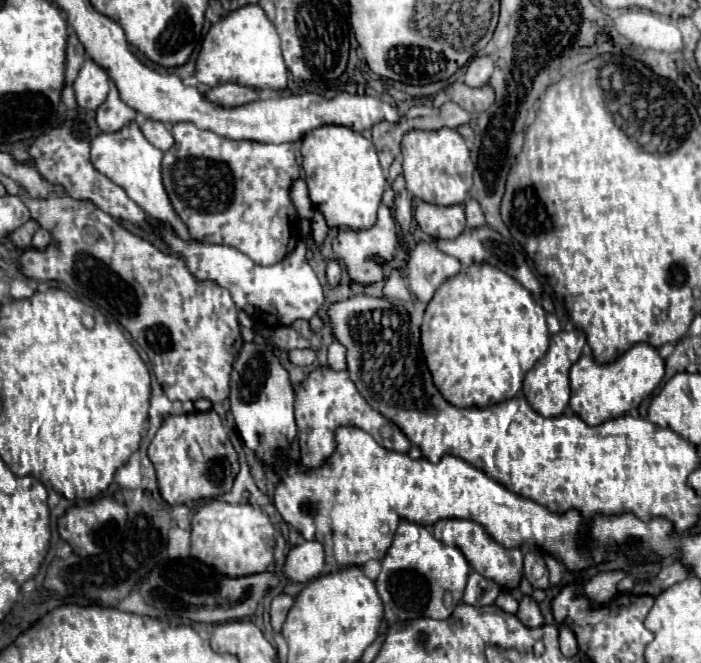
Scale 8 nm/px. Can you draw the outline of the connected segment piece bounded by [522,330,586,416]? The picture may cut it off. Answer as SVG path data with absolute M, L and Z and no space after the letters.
M562 330L558 334L552 336L550 340L550 348L544 354L544 358L540 358L532 370L526 372L524 376L524 396L528 400L528 404L540 412L542 416L560 416L566 406L568 406L568 398L570 398L570 382L568 382L568 370L570 366L580 358L580 352L586 344L586 336L582 330Z

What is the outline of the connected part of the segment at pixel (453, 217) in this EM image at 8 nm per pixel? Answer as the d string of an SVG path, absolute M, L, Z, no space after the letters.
M420 202L414 210L414 218L418 226L432 238L456 238L466 228L462 204L436 206L436 204Z

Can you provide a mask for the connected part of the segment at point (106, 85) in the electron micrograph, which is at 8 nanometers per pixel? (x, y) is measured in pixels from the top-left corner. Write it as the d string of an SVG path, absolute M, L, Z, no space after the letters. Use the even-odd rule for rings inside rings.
M86 60L84 68L80 70L78 78L72 84L74 92L76 92L76 100L80 108L88 108L88 110L96 110L108 96L110 90L110 76L108 72L98 66L94 60Z

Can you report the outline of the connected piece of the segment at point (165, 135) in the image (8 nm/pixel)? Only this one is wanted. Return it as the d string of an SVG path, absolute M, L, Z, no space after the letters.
M144 120L142 124L142 134L146 136L146 140L150 144L154 144L158 150L166 152L168 148L172 148L174 140L172 140L172 134L170 130L166 128L166 124L162 122L156 122L156 120Z

